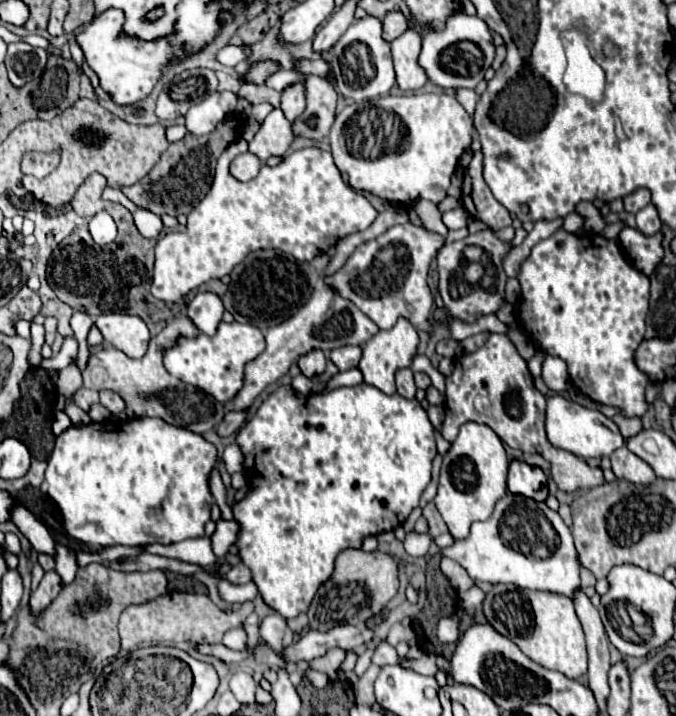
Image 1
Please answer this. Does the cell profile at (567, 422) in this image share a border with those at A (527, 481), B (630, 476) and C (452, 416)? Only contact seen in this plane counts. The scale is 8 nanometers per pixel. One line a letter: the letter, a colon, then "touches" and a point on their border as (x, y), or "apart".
A: apart
B: touches (616, 449)
C: touches (549, 440)

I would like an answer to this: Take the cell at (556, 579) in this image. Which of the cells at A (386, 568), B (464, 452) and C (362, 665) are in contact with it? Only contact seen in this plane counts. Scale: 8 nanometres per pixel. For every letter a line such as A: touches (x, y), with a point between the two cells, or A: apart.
A: apart
B: touches (473, 522)
C: apart

